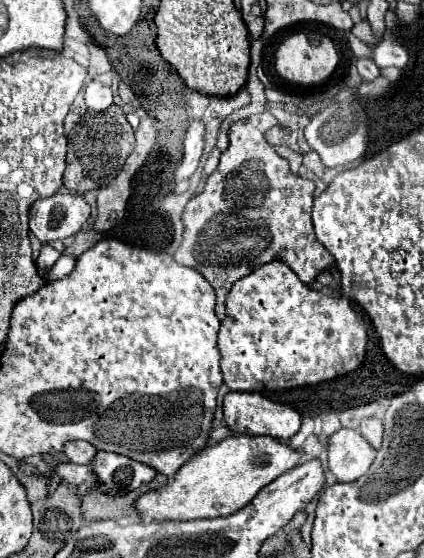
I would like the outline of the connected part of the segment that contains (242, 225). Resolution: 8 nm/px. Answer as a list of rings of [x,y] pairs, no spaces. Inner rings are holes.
[[[264,111],[262,115],[252,115],[252,117],[248,117],[248,119],[236,121],[236,123],[230,127],[230,133],[228,133],[228,137],[230,137],[230,145],[228,145],[228,149],[222,153],[218,169],[208,177],[204,189],[202,189],[198,195],[194,195],[194,197],[188,201],[186,209],[184,209],[184,225],[186,225],[186,231],[184,231],[184,241],[182,241],[182,245],[178,247],[174,259],[176,259],[180,265],[192,267],[192,269],[196,269],[198,273],[202,273],[202,275],[206,277],[206,281],[214,287],[214,291],[216,291],[216,307],[214,307],[214,311],[216,311],[216,317],[218,317],[218,319],[222,319],[222,313],[224,313],[224,301],[226,301],[226,295],[228,295],[230,287],[234,285],[234,281],[238,281],[240,277],[244,277],[244,275],[256,271],[256,269],[258,269],[260,265],[264,265],[264,263],[270,263],[270,261],[274,261],[274,259],[280,259],[280,261],[284,261],[284,263],[286,263],[286,265],[288,265],[288,267],[290,267],[290,269],[300,277],[302,283],[308,283],[308,285],[312,285],[312,281],[316,279],[316,275],[318,275],[320,271],[328,269],[328,267],[334,263],[334,259],[330,257],[330,253],[328,253],[328,251],[320,245],[320,241],[316,239],[316,235],[314,235],[314,227],[312,227],[312,215],[310,215],[310,211],[314,209],[314,202],[312,208],[312,201],[315,199],[315,182],[322,179],[326,166],[322,163],[320,156],[316,152],[310,151],[303,155],[302,162],[302,165],[309,170],[309,178],[300,175],[292,175],[292,173],[290,173],[290,167],[288,167],[288,161],[282,159],[282,157],[274,151],[274,147],[266,141],[266,137],[264,137],[264,133],[266,133],[270,127],[274,127],[276,123],[278,123],[278,121],[276,121],[274,115],[270,115],[268,111]]]

